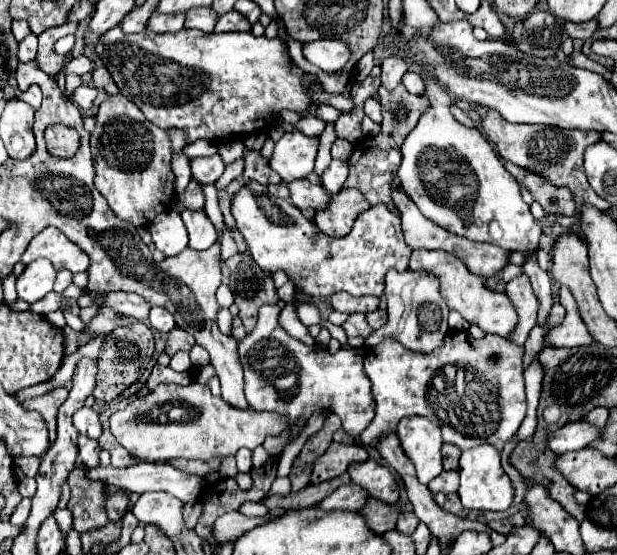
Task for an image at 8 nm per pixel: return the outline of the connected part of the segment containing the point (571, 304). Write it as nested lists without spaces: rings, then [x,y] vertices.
[[[567,287],[559,289],[559,299],[561,299],[561,305],[567,309],[567,317],[561,325],[557,325],[549,331],[549,337],[545,337],[545,345],[549,345],[549,347],[553,347],[553,345],[555,347],[579,347],[583,343],[585,345],[591,343],[593,337],[589,335],[585,323],[581,321],[575,299]]]

